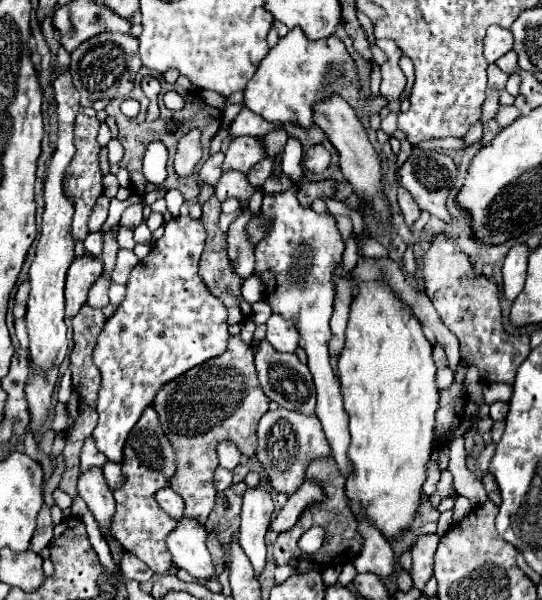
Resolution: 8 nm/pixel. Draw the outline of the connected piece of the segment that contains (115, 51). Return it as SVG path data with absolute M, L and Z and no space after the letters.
M104 32L96 34L96 38L88 38L72 52L70 74L76 90L80 92L80 104L90 106L94 110L102 110L114 98L126 98L134 88L134 78L140 70L140 54L138 54L138 38L132 34L120 32Z

